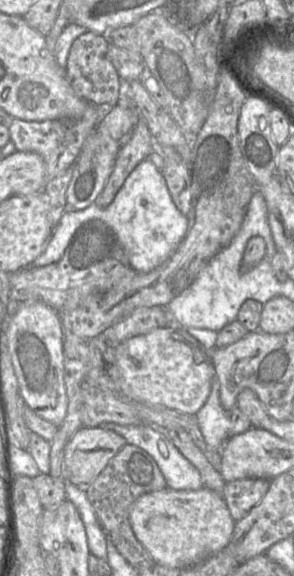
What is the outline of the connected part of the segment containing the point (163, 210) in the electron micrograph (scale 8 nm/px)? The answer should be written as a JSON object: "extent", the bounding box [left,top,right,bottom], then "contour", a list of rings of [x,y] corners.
{"extent":[31,159,189,273],"contour":[[[144,159],[126,178],[109,206],[101,208],[93,203],[82,210],[67,209],[44,251],[31,266],[42,267],[59,261],[76,231],[92,219],[100,219],[112,229],[131,267],[142,273],[148,273],[164,263],[177,249],[189,228],[189,220],[172,200],[162,171],[150,159]]]}

